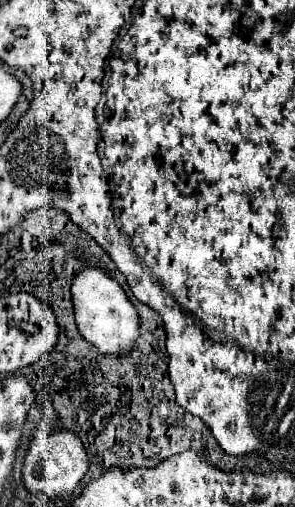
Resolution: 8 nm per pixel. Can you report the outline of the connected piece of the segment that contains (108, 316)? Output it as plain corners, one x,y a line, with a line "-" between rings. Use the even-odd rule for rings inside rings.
86,269
72,281
72,301
76,313
76,325
82,337
98,349
102,355
132,353
142,335
142,321
136,307
128,301
122,287
98,269

